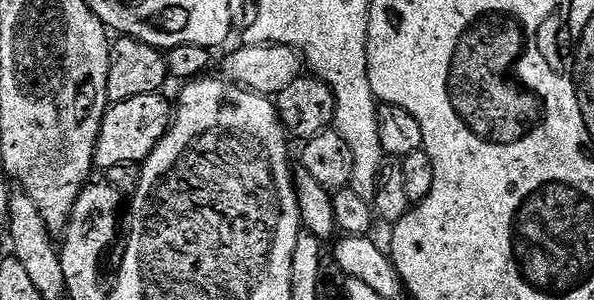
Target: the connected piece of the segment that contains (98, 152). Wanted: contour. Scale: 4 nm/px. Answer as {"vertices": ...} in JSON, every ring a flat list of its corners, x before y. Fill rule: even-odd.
{"vertices":[[161,92,147,96,131,96,131,100,110,105,105,111,101,135,93,157,94,167,98,171,107,172,119,164,144,163,149,153,159,144,159,140,163,140,163,136,169,131,169,123,173,120,175,110,165,96]]}

